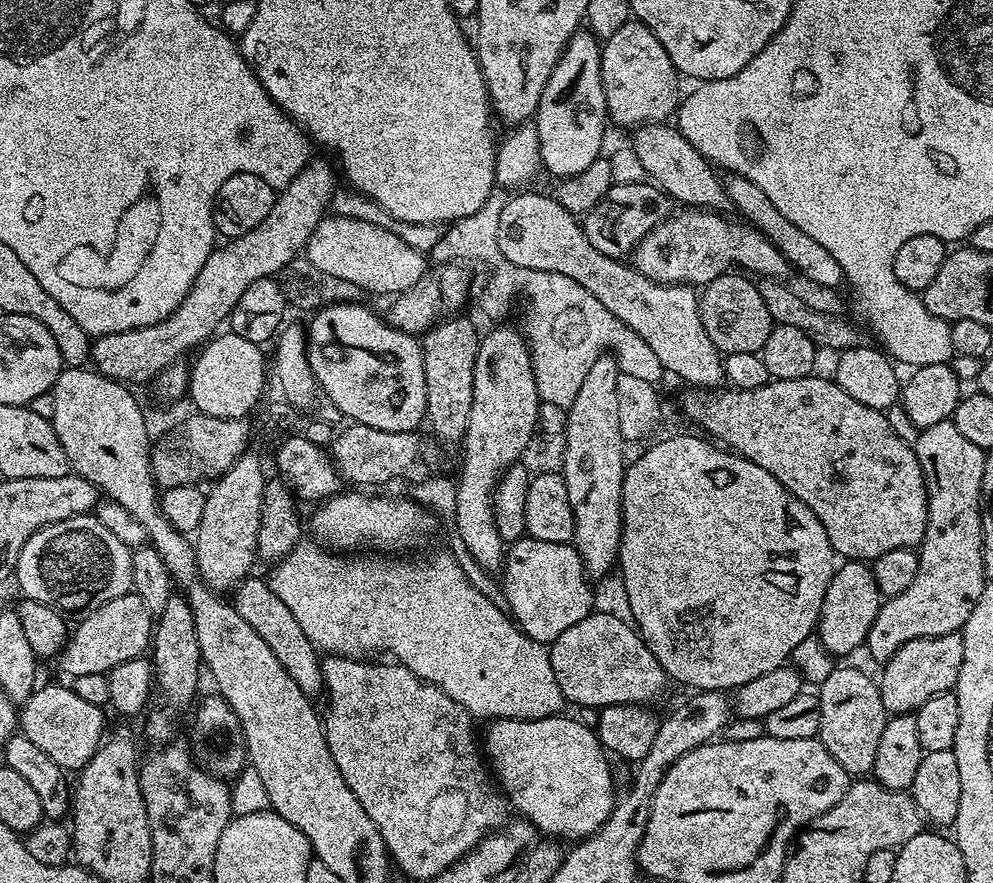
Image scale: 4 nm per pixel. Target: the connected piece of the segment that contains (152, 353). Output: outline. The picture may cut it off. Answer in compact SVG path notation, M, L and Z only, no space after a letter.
M310 159L288 187L278 192L274 206L270 206L270 214L266 214L254 230L233 236L213 248L210 258L206 258L206 266L198 270L198 278L190 286L178 310L165 320L154 326L95 337L90 357L95 371L126 385L137 386L147 380L149 383L184 358L180 356L186 355L191 348L199 349L217 335L221 327L219 324L231 317L234 306L238 306L238 298L242 298L251 284L258 282L258 278L279 277L280 271L307 249L310 234L314 234L329 211L338 189L338 172L333 165L332 168L324 160Z

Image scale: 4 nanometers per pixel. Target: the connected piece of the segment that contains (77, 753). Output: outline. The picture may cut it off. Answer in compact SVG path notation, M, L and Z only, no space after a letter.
M67 683L44 684L33 690L23 701L18 712L18 728L23 736L30 738L34 746L46 750L54 762L65 770L81 770L106 739L104 711L101 705L86 702Z

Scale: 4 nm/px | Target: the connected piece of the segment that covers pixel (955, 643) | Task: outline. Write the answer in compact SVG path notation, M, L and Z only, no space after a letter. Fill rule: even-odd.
M951 632L945 636L935 636L932 640L930 638L918 638L917 640L911 640L906 642L906 646L902 646L889 660L883 661L882 668L884 673L878 676L878 683L880 685L880 693L882 694L882 702L884 703L884 709L889 714L912 714L915 713L917 708L921 708L926 702L930 702L930 698L934 698L934 694L942 694L943 692L951 692L955 689L958 682L958 670L962 670L962 650L964 649L964 638L960 632Z

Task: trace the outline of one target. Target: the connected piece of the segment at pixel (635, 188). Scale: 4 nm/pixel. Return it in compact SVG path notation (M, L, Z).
M651 182L613 184L604 201L594 206L592 212L587 212L582 217L582 227L590 246L594 246L594 250L602 250L602 254L615 260L624 260L635 253L642 238L646 238L646 234L650 234L654 226L667 220L673 212L673 201Z

